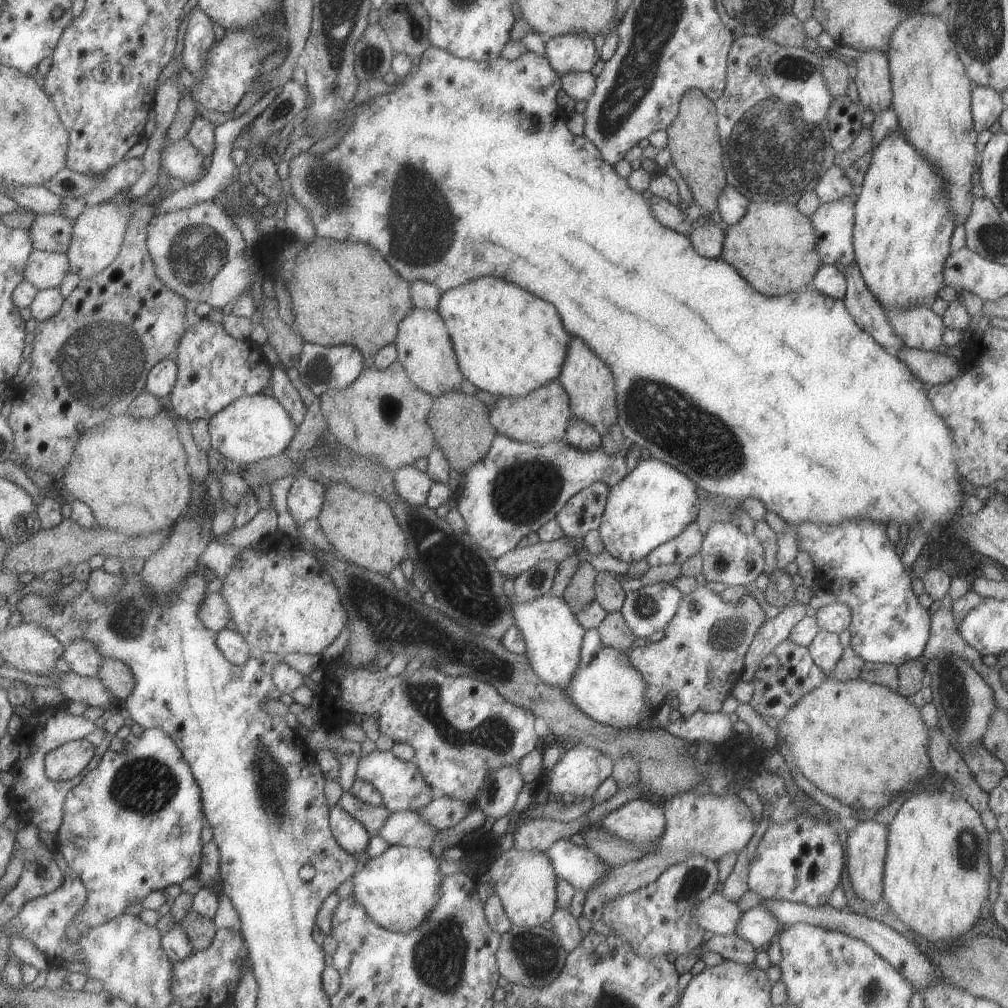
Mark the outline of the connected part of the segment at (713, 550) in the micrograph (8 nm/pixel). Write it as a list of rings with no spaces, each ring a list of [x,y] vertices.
[[[713,522],[703,535],[700,555],[701,576],[706,582],[722,582],[728,586],[745,586],[765,572],[764,550],[757,537],[741,532],[736,525],[728,522]]]

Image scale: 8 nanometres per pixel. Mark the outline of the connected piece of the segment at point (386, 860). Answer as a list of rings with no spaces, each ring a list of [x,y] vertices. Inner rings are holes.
[[[391,845],[383,856],[359,867],[352,877],[353,894],[363,904],[373,920],[391,932],[413,932],[432,915],[441,902],[441,884],[445,875],[439,870],[440,861],[432,850],[405,845]]]

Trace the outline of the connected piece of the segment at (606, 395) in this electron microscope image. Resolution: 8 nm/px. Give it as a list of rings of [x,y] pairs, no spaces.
[[[572,336],[569,344],[569,356],[561,372],[560,381],[569,393],[574,416],[581,422],[593,426],[599,436],[605,435],[609,426],[619,418],[616,406],[616,383],[608,365],[590,349],[581,338]]]

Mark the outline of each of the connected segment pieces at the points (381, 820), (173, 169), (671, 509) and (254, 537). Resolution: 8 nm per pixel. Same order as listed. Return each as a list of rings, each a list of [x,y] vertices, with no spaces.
[[[343,791],[340,800],[337,802],[343,810],[347,810],[357,820],[360,820],[368,829],[372,836],[379,836],[381,828],[389,820],[393,811],[389,810],[384,804],[381,806],[371,806],[359,800],[353,791]]]
[[[167,137],[165,140],[165,150],[163,150],[162,166],[171,174],[171,176],[182,180],[185,185],[194,185],[201,182],[207,174],[210,167],[203,167],[206,156],[197,150],[189,138],[183,140],[171,140]]]
[[[661,460],[639,461],[619,483],[609,487],[604,516],[598,528],[604,549],[623,562],[644,559],[649,551],[679,536],[687,524],[696,522],[699,490],[685,474]]]
[[[272,498],[272,504],[267,510],[261,510],[259,514],[251,522],[248,522],[243,528],[235,527],[235,530],[227,536],[218,540],[221,544],[229,544],[232,546],[241,546],[247,548],[248,546],[259,544],[263,538],[272,533],[279,532],[277,524],[279,524],[279,514],[275,510]]]

